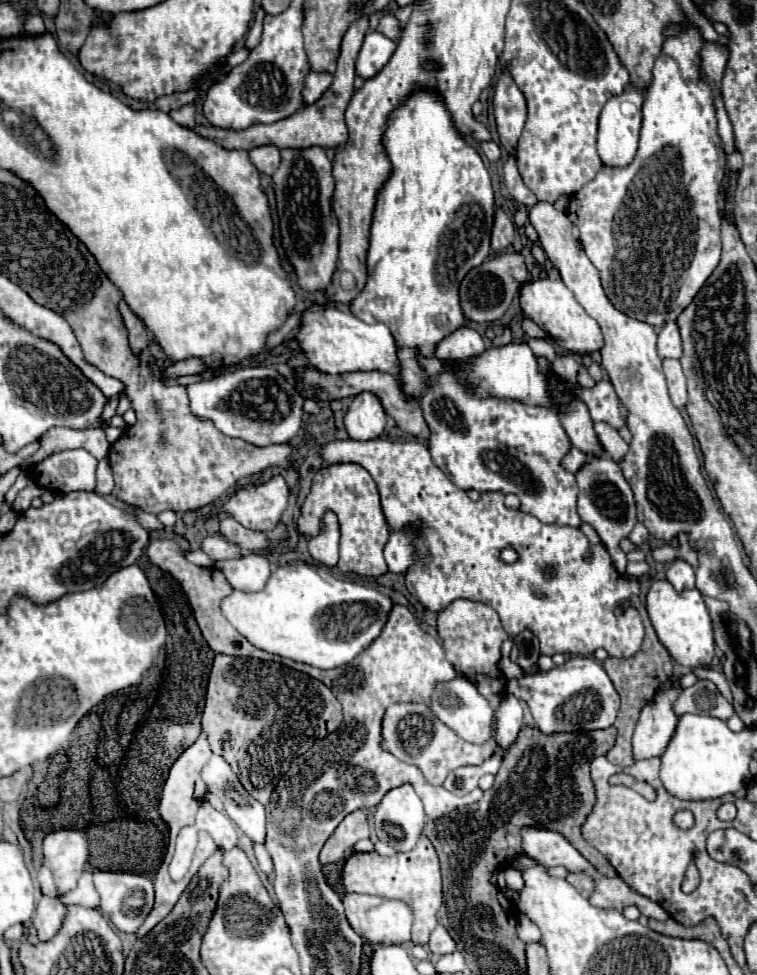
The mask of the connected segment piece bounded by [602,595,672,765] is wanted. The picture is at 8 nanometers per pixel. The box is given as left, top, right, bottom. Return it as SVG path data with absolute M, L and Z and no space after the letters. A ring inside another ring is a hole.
M632 595L630 597L630 603L638 609L640 617L642 617L642 623L644 623L644 629L646 629L646 635L644 635L644 641L642 641L642 647L636 655L628 657L628 659L616 659L616 657L608 657L602 665L606 669L606 673L610 675L620 699L622 699L622 705L620 705L620 711L618 711L618 717L616 717L616 723L614 727L618 729L618 737L616 737L616 745L606 753L606 757L612 761L612 763L618 763L618 765L632 765L634 759L632 759L632 733L634 733L634 727L636 727L636 721L638 721L638 715L642 711L642 707L654 697L654 691L658 689L658 685L666 679L670 679L672 675L672 661L670 661L670 653L666 651L666 647L658 641L656 633L654 633L654 627L650 625L650 619L648 619L648 613L646 613L646 607L642 605L642 601Z

